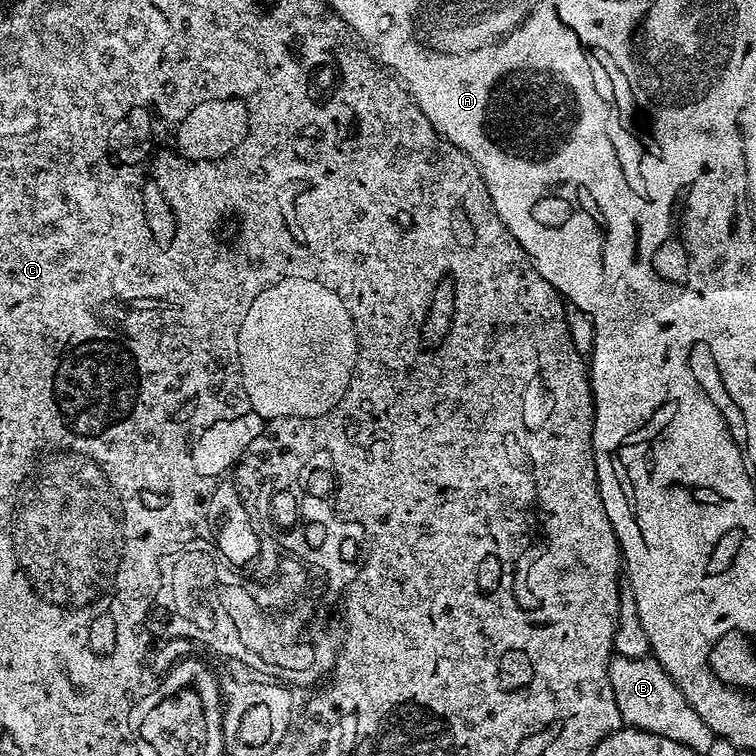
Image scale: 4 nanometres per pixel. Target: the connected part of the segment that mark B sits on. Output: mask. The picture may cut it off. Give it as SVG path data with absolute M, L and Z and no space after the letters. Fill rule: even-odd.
M613 655L608 661L608 677L610 686L614 690L614 702L618 702L620 719L627 727L646 730L650 734L662 734L662 738L670 738L674 742L682 742L682 746L690 746L698 754L707 754L714 739L710 726L698 718L698 710L686 702L682 690L666 674L666 670L651 655L643 657L624 657Z

